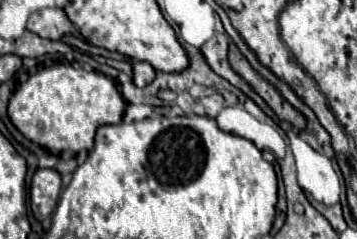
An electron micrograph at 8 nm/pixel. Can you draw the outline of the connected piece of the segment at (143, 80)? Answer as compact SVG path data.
M133 62L133 82L135 82L135 86L139 86L139 88L147 86L149 82L153 82L155 74L157 72L155 72L155 68L151 64L147 64L147 62Z

